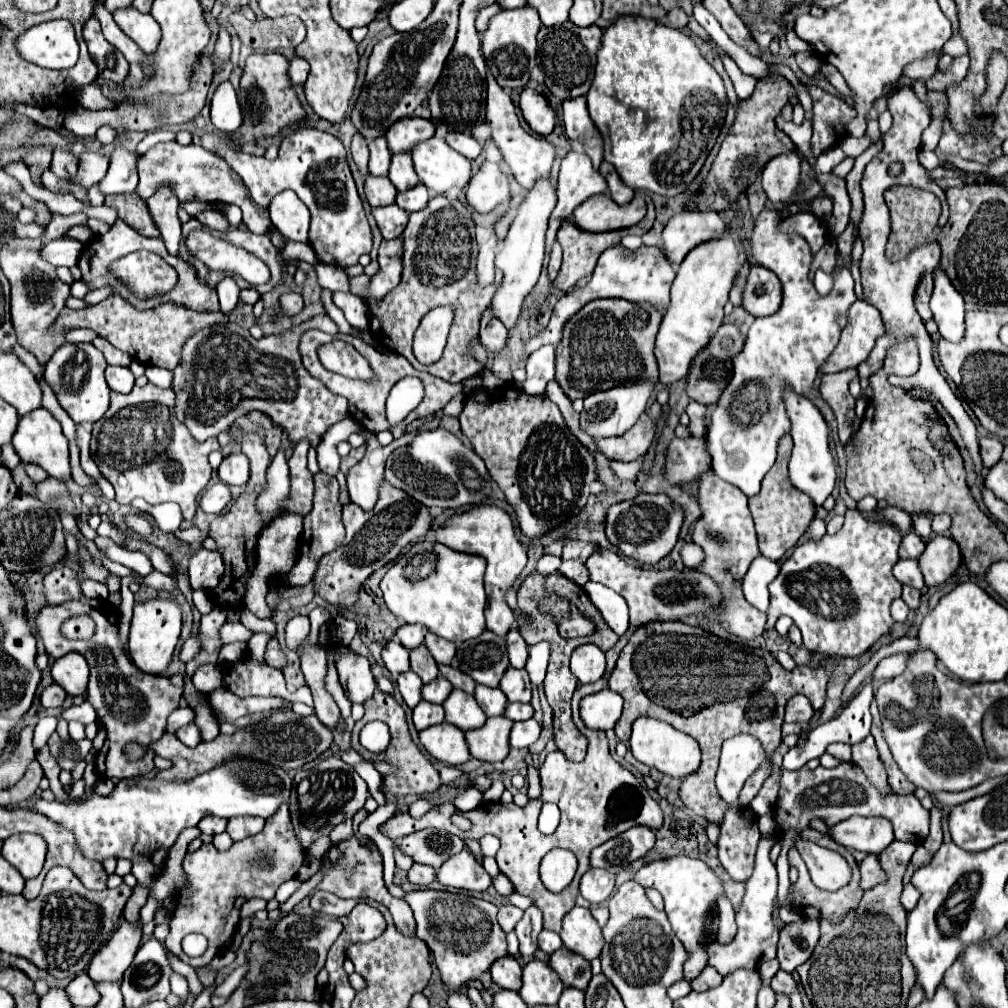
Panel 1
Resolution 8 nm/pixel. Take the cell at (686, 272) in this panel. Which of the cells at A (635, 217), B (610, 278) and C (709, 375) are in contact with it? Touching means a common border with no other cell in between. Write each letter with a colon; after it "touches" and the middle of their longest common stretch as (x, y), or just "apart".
A: apart
B: touches (670, 291)
C: touches (702, 348)

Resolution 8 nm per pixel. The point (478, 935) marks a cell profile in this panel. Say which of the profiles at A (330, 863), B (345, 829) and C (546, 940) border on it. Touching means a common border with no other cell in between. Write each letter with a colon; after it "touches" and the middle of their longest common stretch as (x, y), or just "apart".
A: touches (412, 915)
B: apart
C: apart

